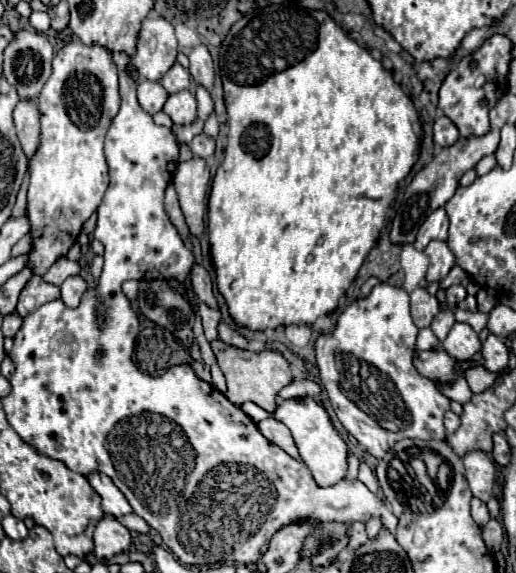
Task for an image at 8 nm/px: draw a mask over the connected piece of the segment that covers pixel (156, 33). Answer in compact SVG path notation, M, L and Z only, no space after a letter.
M146 18L138 32L132 66L146 80L160 80L176 62L174 26L164 18Z

